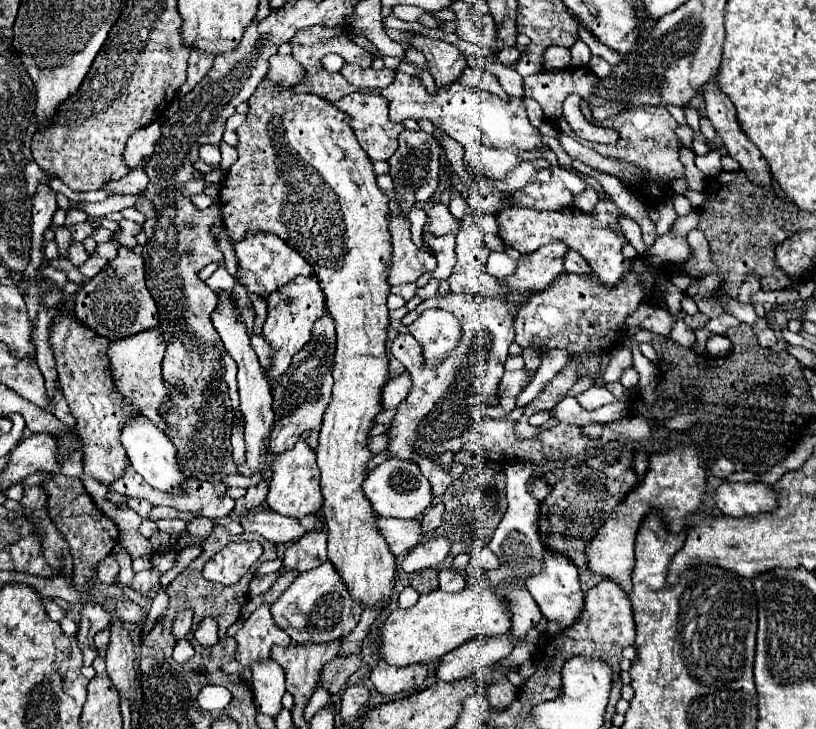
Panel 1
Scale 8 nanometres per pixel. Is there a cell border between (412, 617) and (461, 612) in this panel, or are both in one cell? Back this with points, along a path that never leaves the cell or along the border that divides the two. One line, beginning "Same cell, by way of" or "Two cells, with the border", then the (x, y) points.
Same cell, by way of (438, 616)

